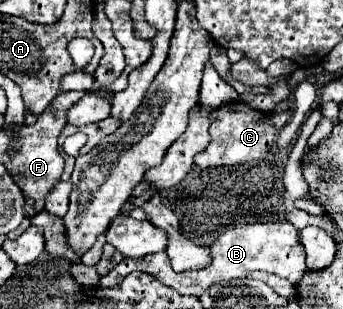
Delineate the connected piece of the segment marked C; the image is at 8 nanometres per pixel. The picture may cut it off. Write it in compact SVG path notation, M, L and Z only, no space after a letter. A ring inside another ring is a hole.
M233 102L227 104L225 108L217 108L211 112L211 130L209 130L211 142L201 154L195 156L195 164L199 168L211 168L211 166L229 166L259 160L271 150L271 146L275 144L275 136L287 124L287 118L289 112L265 114L249 108L243 102Z

